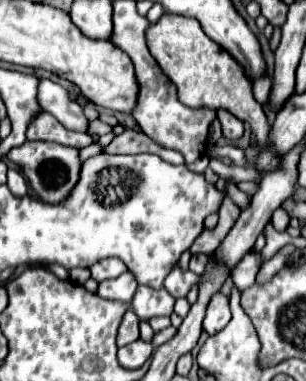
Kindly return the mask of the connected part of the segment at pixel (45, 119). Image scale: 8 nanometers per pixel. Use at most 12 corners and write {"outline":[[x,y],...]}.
{"outline":[[49,112],[33,116],[27,140],[77,149],[95,144],[87,132],[61,126]]}

